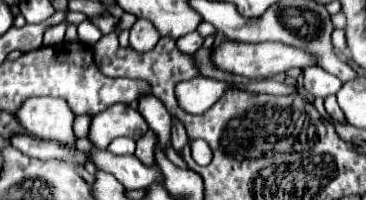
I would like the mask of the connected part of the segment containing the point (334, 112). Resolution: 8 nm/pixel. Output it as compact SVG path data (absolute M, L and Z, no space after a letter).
M328 96L328 98L324 100L324 108L326 108L326 112L328 112L328 116L330 116L332 120L336 120L338 124L346 124L344 112L340 110L340 106L338 106L338 102L336 102L336 96Z

